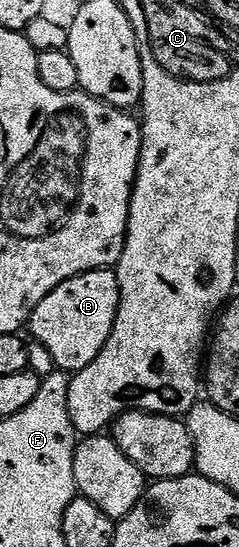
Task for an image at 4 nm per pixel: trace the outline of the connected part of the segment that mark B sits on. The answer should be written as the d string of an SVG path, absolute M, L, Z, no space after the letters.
M111 269L87 270L76 278L66 280L38 304L32 313L31 337L54 356L57 371L75 372L94 364L98 352L106 344L114 328L120 307L120 285Z

